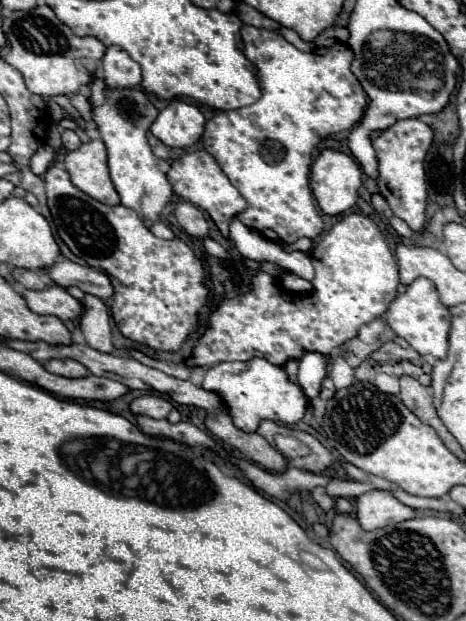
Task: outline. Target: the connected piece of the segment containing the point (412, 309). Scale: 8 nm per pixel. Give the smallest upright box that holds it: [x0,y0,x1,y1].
[386,278,450,358]

